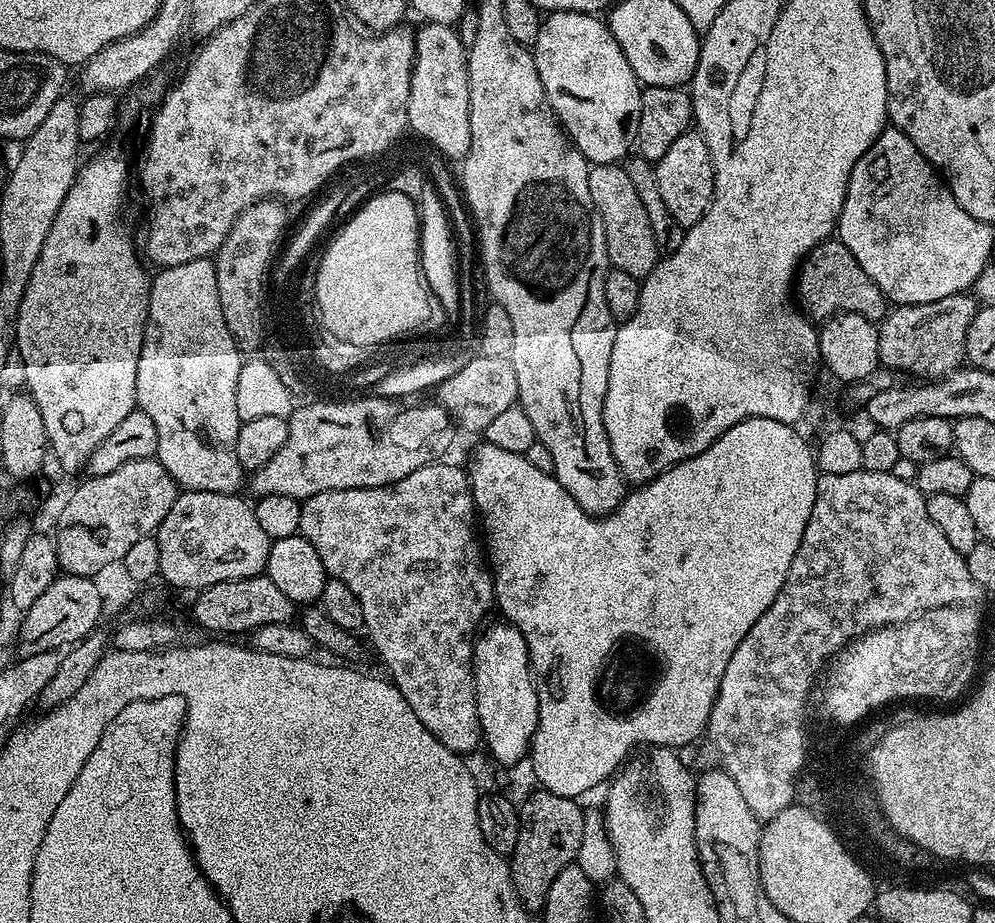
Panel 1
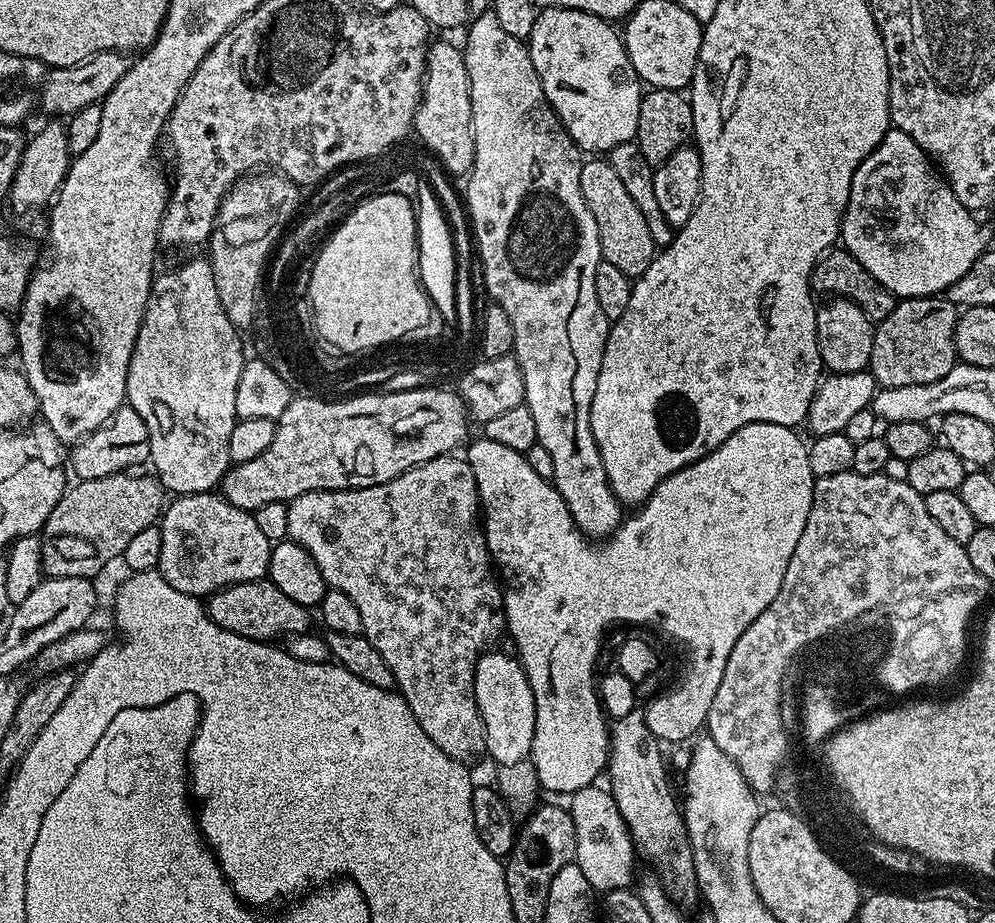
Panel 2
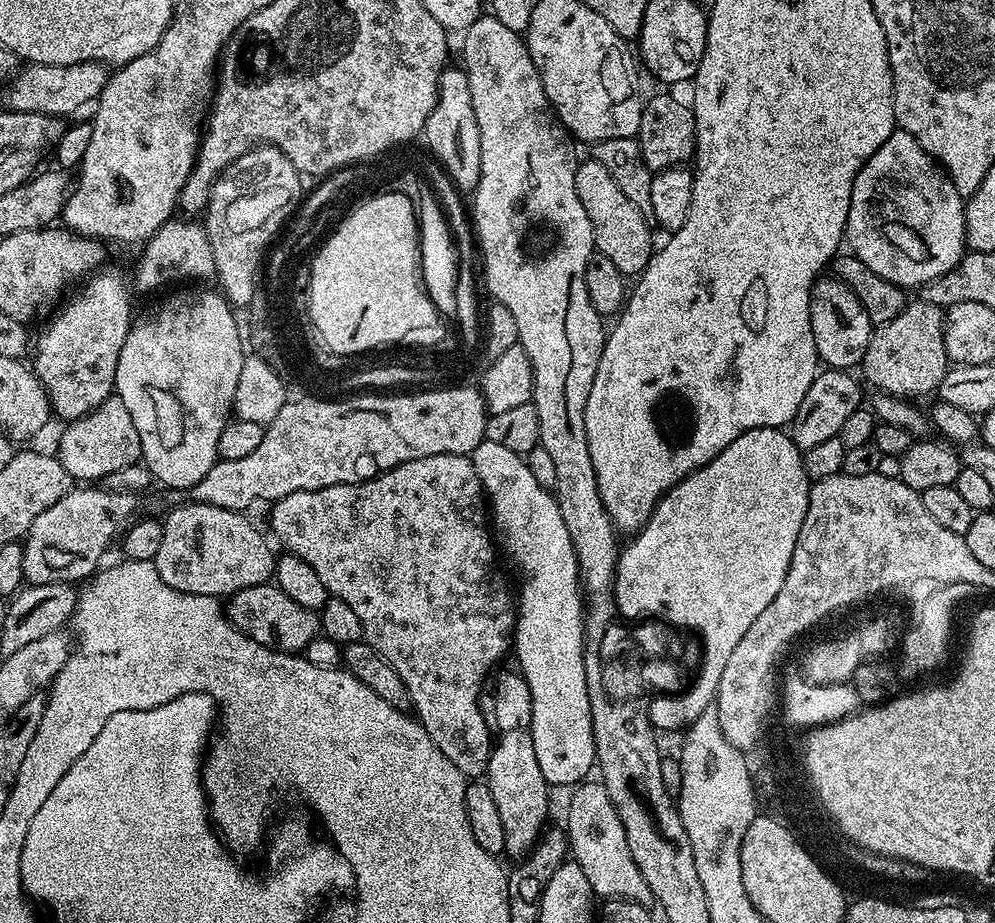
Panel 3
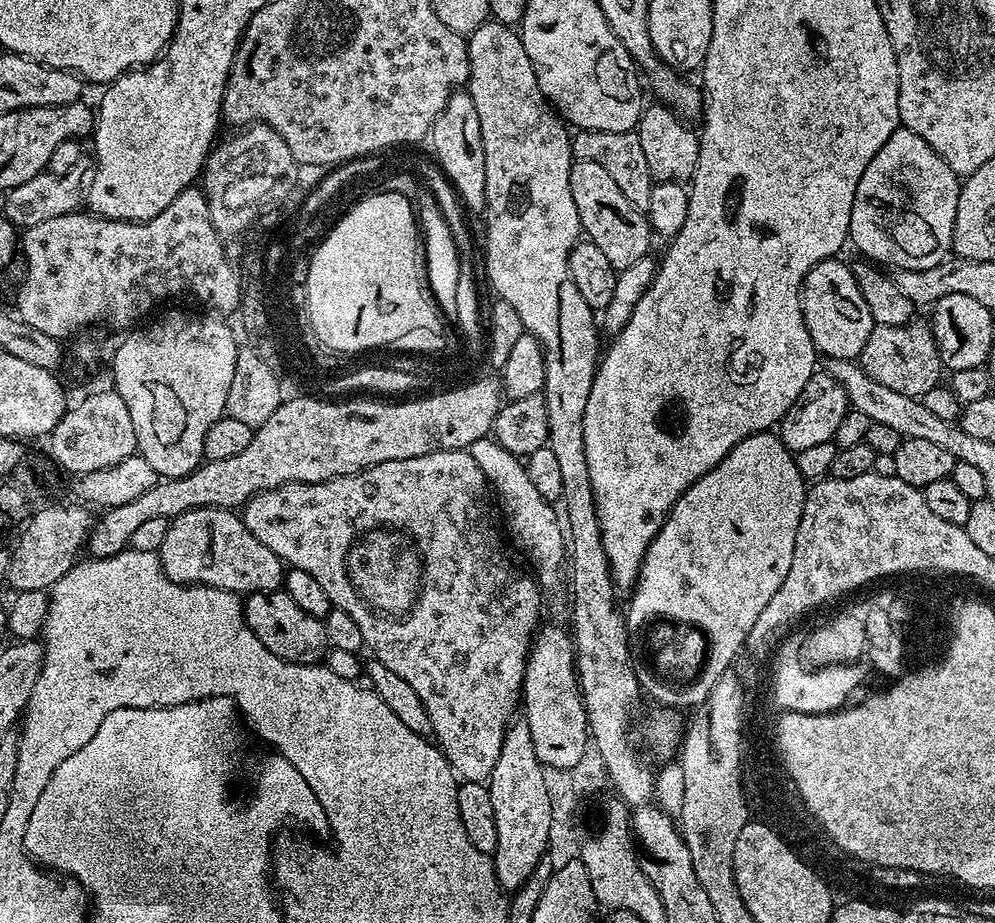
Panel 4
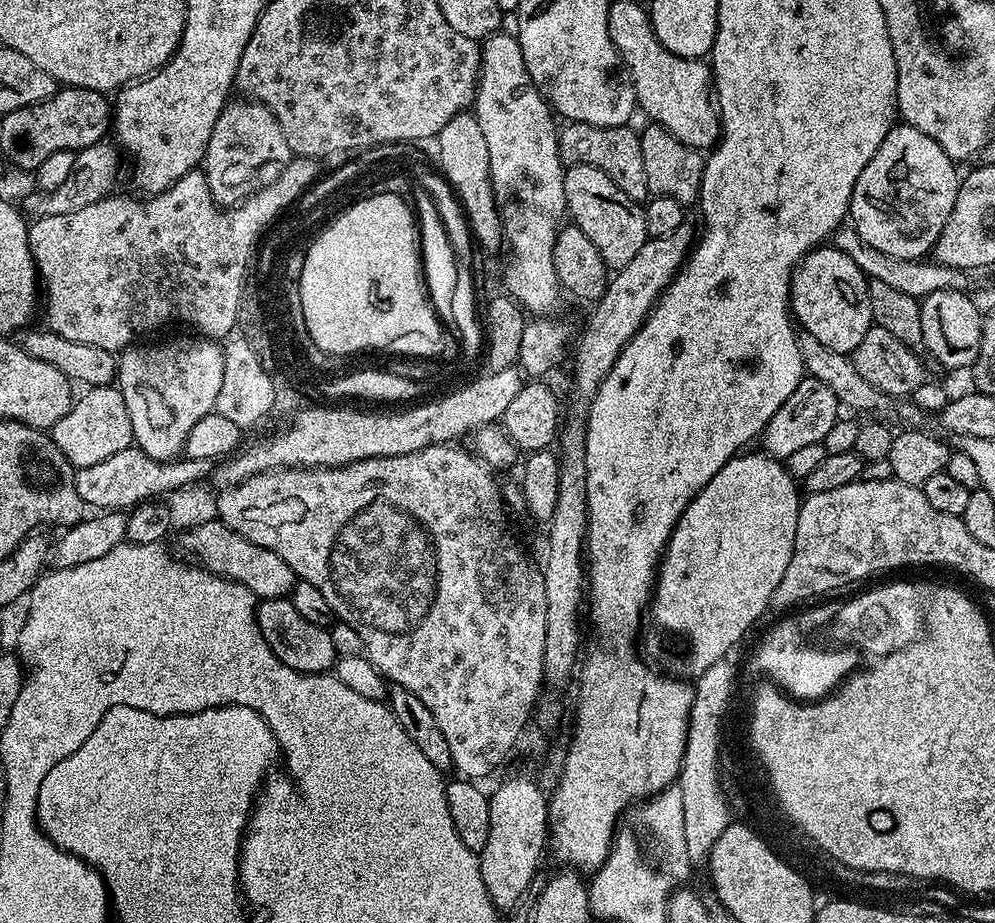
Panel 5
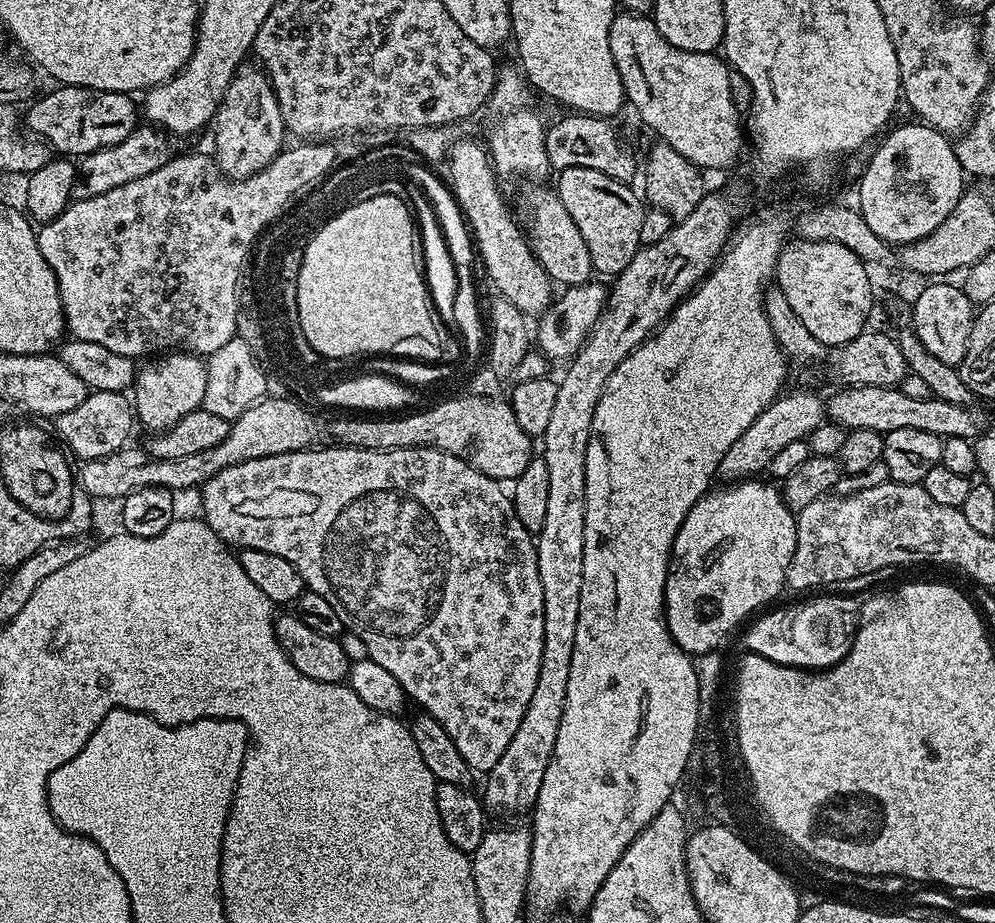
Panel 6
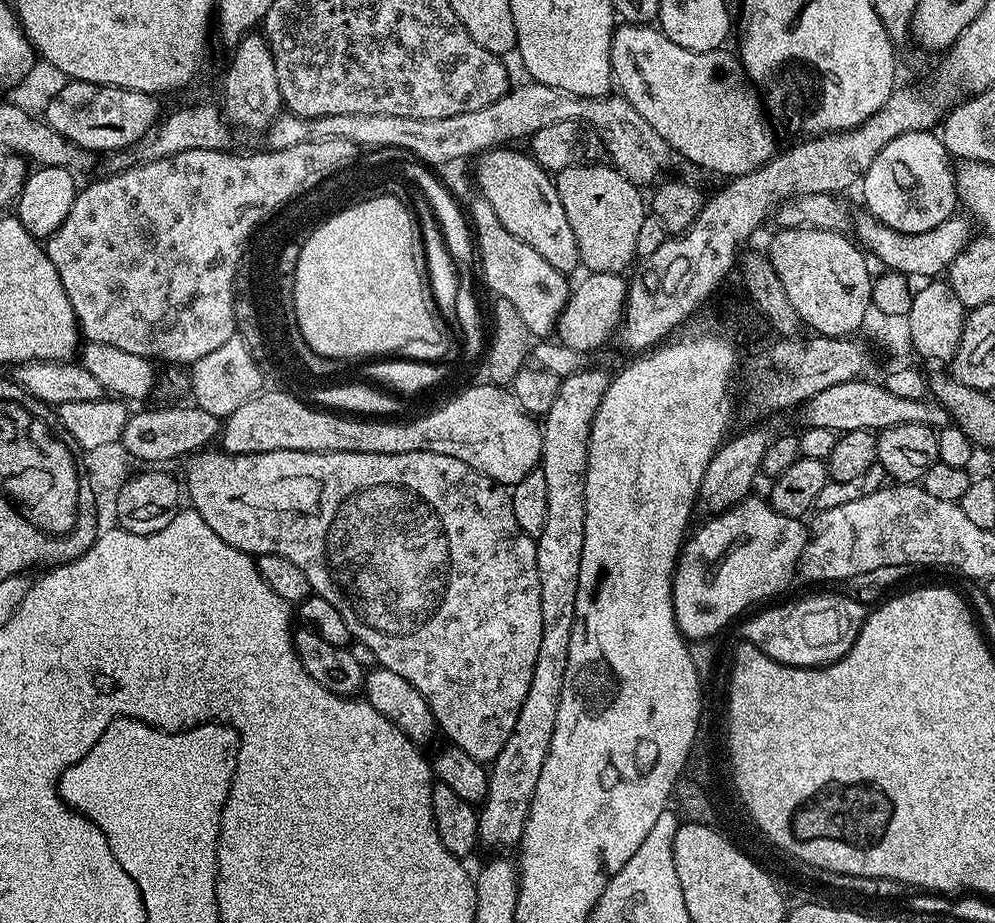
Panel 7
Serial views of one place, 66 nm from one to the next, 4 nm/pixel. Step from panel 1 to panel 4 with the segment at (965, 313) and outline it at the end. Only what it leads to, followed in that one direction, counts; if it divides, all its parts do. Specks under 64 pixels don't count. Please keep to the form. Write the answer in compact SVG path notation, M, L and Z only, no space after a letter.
M920 318L902 326L875 325L870 338L866 338L864 352L858 360L866 374L874 378L874 382L882 382L882 386L887 386L889 390L898 390L898 394L923 398L926 390L934 390L941 383L940 348L931 323L924 321L923 324Z

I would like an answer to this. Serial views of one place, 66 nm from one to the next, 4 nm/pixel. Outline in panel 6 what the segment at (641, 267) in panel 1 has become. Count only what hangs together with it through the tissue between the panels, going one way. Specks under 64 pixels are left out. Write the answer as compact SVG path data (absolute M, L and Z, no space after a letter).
M567 168L555 178L555 194L562 206L566 206L566 214L574 218L574 226L578 226L589 247L593 269L607 278L619 276L626 266L630 266L634 254L642 247L640 227L646 208L641 197L637 193L636 197L629 185L589 168Z

